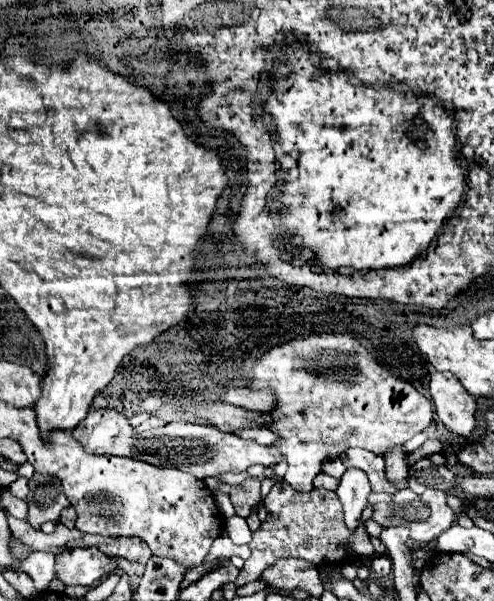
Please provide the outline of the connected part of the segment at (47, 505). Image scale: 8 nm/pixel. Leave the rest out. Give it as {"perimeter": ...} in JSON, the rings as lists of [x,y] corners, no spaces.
{"perimeter":[[[37,472],[29,480],[29,494],[25,498],[25,502],[29,504],[27,522],[35,530],[41,530],[45,522],[59,524],[61,510],[69,506],[69,500],[63,494],[59,494],[61,492],[59,488],[61,484],[57,478],[41,476]]]}

